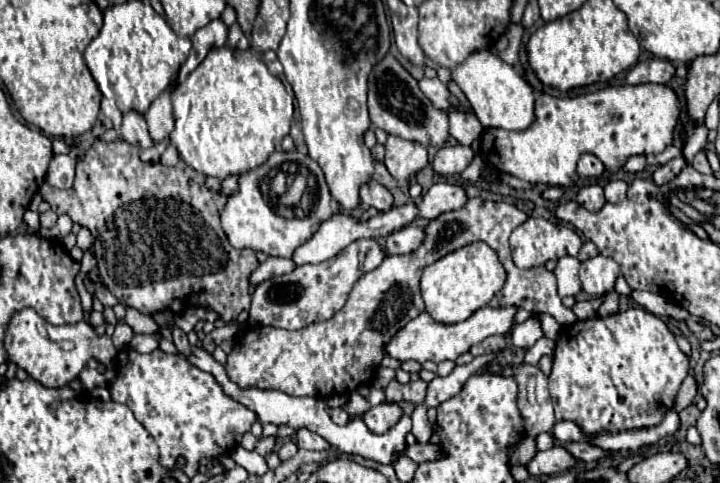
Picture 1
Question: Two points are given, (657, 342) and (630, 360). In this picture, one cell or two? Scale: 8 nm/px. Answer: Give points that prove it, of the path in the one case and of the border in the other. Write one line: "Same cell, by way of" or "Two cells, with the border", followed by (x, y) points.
Same cell, by way of (639, 344)

